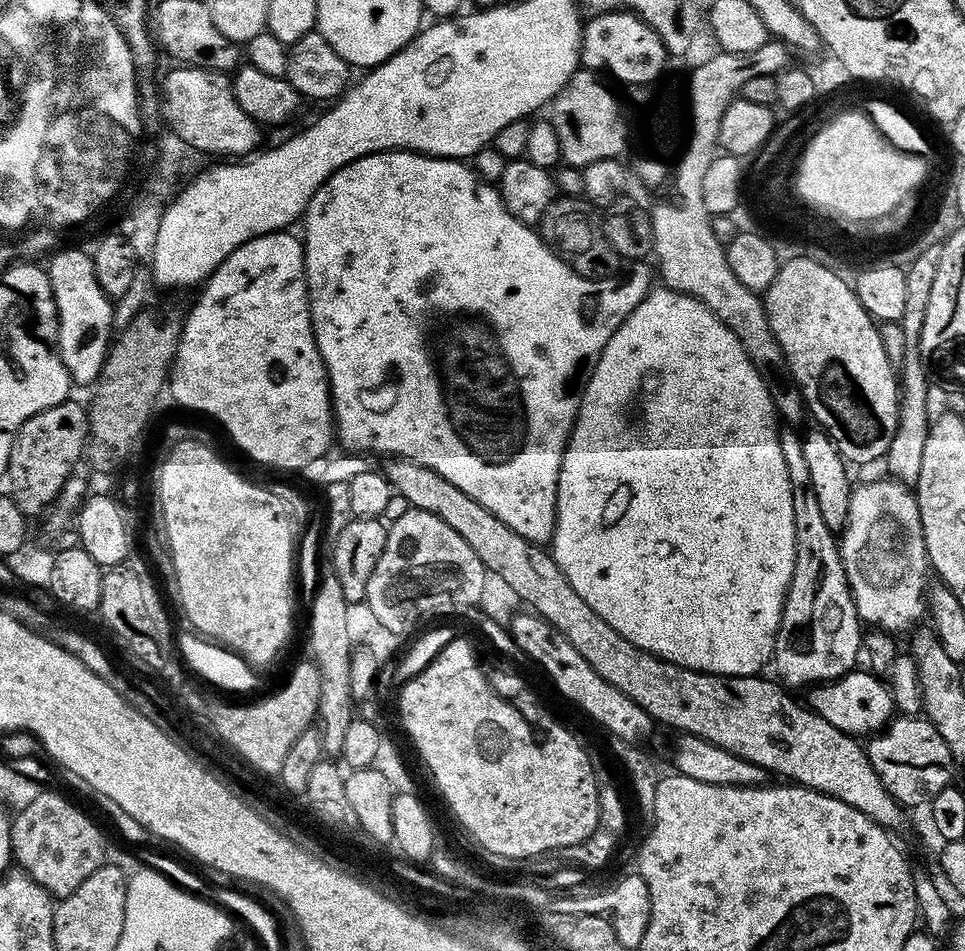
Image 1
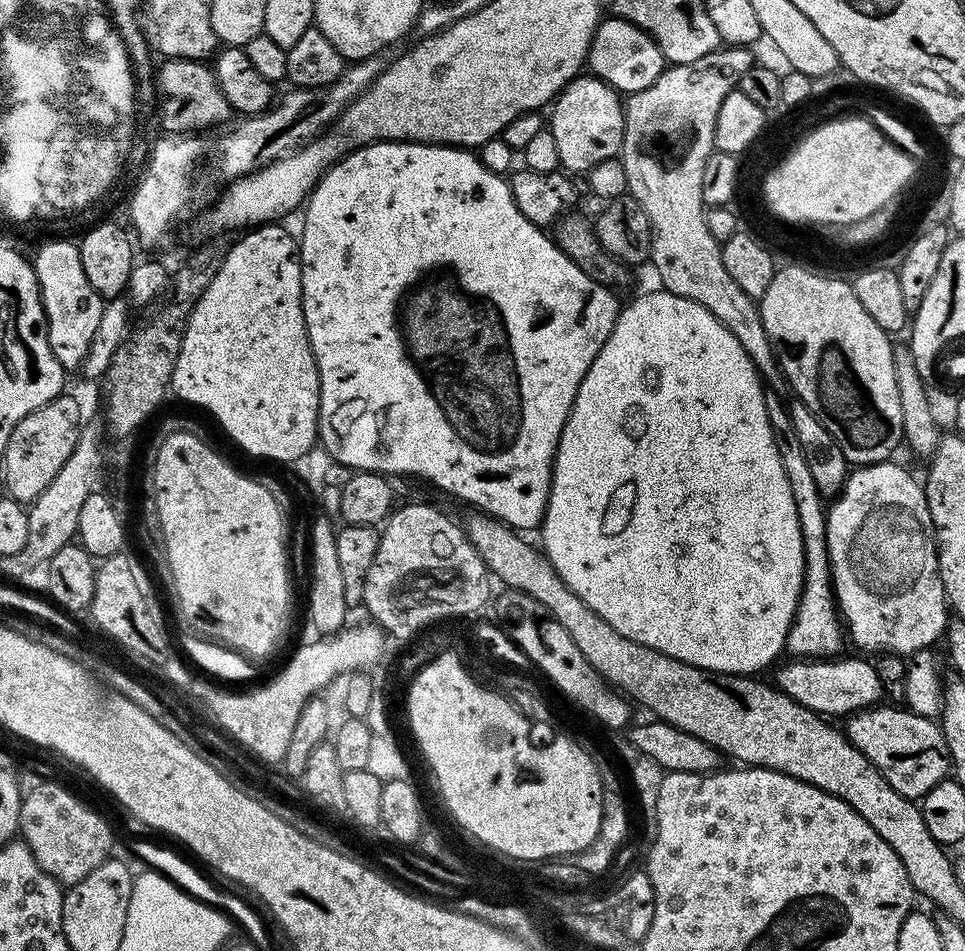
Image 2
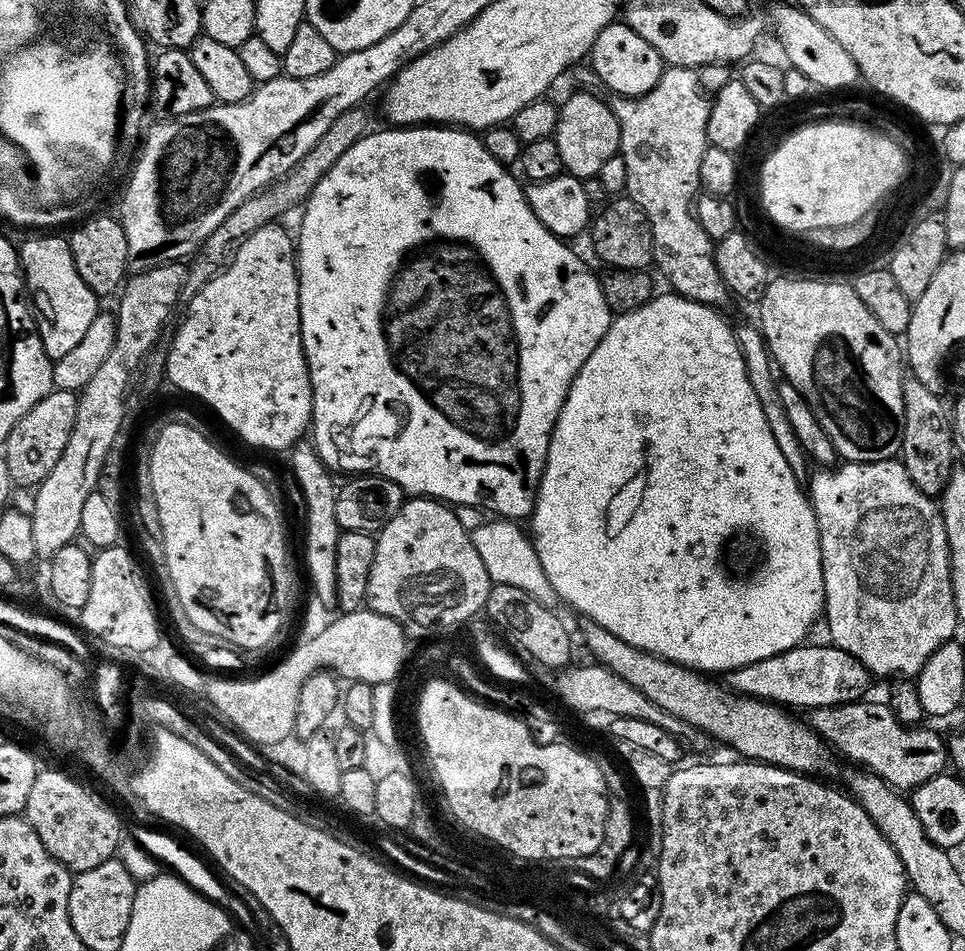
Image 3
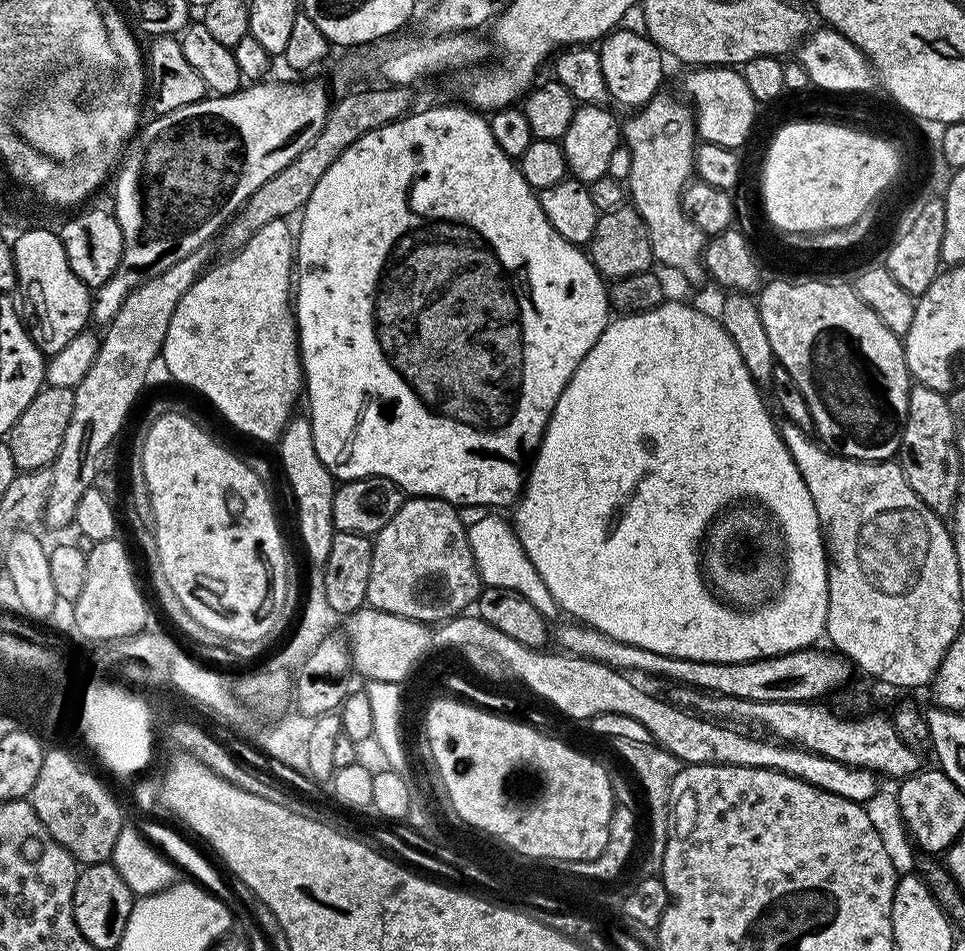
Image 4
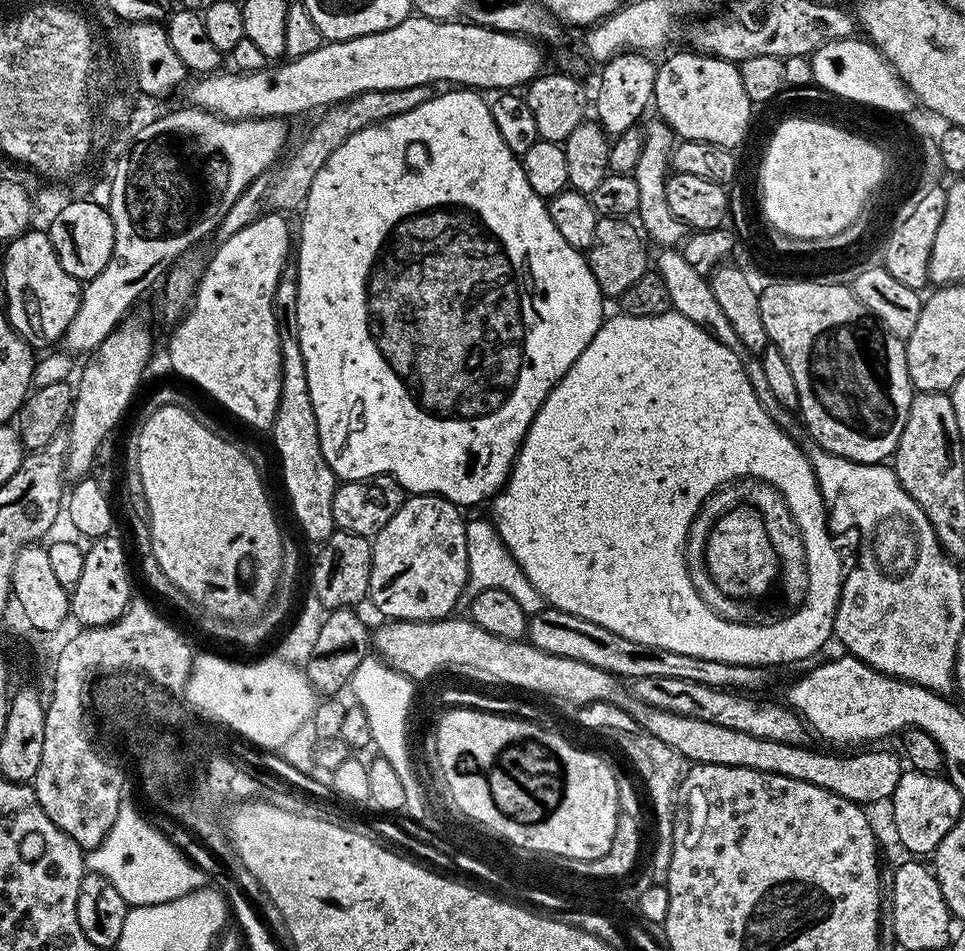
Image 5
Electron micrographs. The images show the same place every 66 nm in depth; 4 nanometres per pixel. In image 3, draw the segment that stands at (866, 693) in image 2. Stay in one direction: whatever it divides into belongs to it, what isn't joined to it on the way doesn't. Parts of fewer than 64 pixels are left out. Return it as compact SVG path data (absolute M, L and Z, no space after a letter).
M801 643L778 656L762 658L753 664L733 668L726 676L727 687L735 693L771 701L788 710L811 710L835 704L851 704L865 695L864 683L870 680L865 664L858 662L858 658L846 654L846 650L841 648L829 646L827 643L808 643Z

